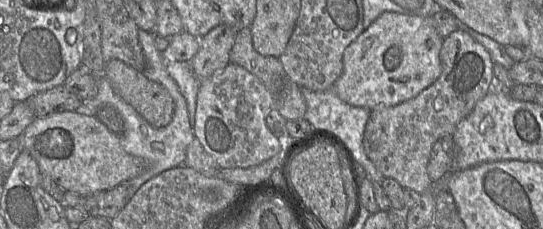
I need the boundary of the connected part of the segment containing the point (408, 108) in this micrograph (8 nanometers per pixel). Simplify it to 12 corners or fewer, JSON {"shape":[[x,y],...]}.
{"shape":[[464,30],[443,39],[441,75],[416,97],[372,108],[365,153],[420,195],[434,143],[495,83]]}

